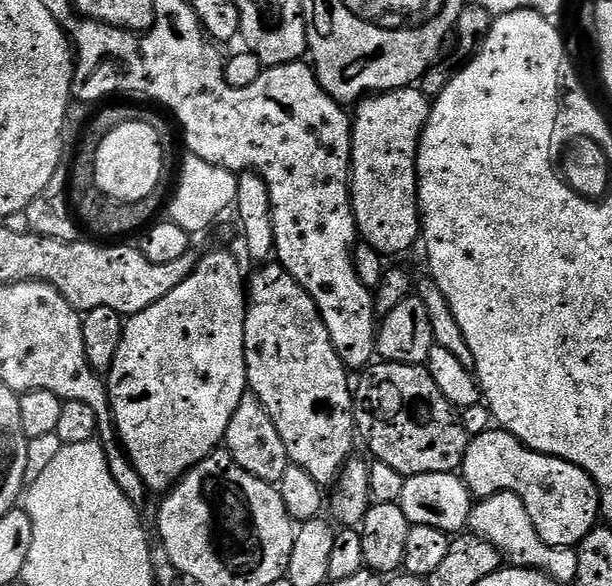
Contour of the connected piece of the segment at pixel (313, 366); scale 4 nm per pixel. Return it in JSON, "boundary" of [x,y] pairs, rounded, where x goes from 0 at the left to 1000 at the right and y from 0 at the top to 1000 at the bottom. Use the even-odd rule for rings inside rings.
{"boundary":[[[430,451],[422,456],[423,461],[417,469],[408,469],[407,480],[400,488],[404,505],[404,538],[400,539],[400,621],[404,623],[404,655],[408,671],[420,674],[426,683],[426,689],[433,689],[433,703],[440,703],[440,717],[446,717],[446,724],[453,724],[453,737],[459,742],[459,753],[466,756],[466,771],[475,782],[480,794],[498,799],[498,805],[505,805],[505,812],[511,812],[511,819],[518,819],[518,826],[534,833],[552,817],[554,807],[560,804],[560,797],[567,794],[575,780],[580,754],[583,756],[583,735],[580,730],[580,683],[577,677],[577,652],[572,652],[570,633],[562,625],[560,616],[551,608],[551,601],[544,594],[544,580],[538,580],[538,567],[531,560],[531,553],[521,538],[518,519],[505,505],[505,498],[498,498],[492,491],[492,485],[485,485],[485,478],[479,478],[479,471],[472,471],[472,464],[462,454],[454,451]]]}

